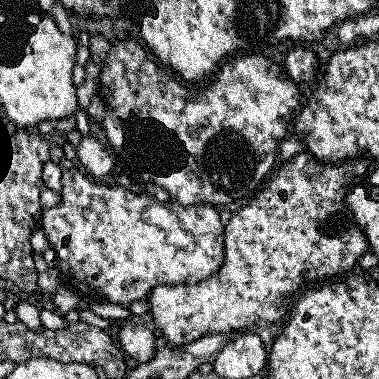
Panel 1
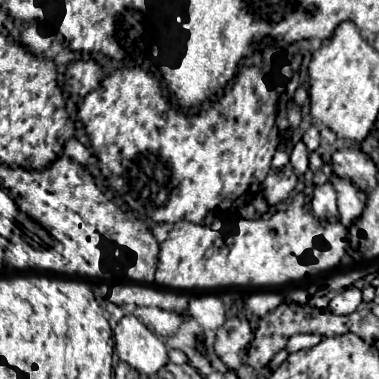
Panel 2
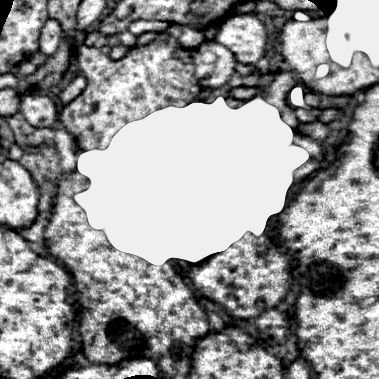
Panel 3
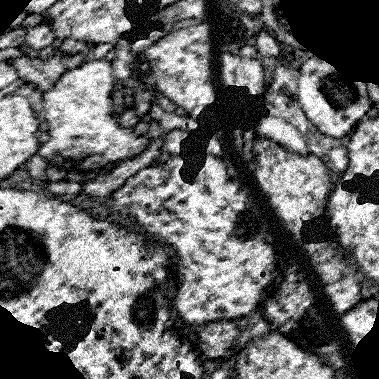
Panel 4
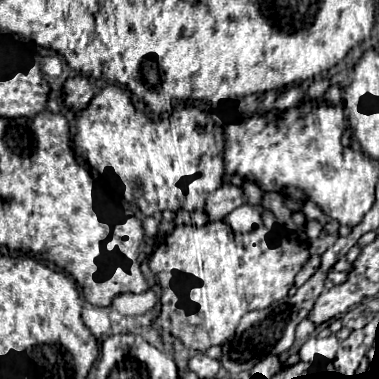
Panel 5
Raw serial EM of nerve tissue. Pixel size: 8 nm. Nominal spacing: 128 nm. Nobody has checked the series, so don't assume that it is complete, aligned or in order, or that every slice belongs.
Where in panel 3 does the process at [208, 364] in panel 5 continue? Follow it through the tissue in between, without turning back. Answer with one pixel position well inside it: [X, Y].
[40, 112]

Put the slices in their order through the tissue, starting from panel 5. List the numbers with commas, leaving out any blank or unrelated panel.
5, 4, 3, 2, 1

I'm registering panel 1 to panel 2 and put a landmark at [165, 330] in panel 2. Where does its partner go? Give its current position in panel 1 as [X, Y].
[211, 344]

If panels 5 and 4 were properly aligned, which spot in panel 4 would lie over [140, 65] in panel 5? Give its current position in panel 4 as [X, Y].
[150, 310]

